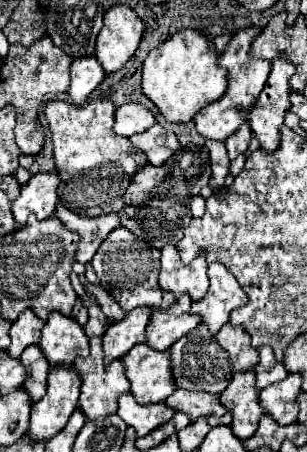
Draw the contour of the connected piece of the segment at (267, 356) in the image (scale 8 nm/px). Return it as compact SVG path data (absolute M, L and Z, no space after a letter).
M265 345L265 347L259 347L259 363L255 365L255 375L257 375L257 389L265 389L277 381L283 381L289 373L285 369L283 363L277 363L275 357L273 357L273 351Z

